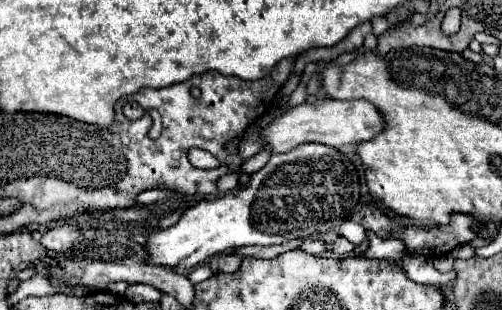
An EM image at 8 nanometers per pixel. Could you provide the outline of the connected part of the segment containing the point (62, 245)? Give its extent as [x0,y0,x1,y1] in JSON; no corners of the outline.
[42,224,80,252]

